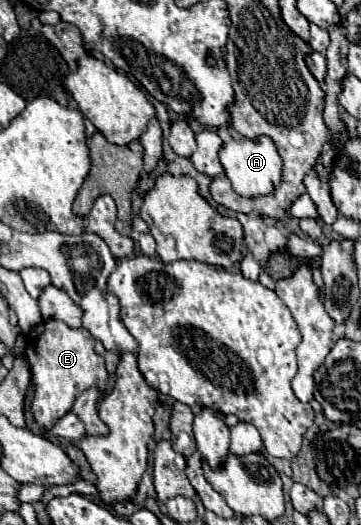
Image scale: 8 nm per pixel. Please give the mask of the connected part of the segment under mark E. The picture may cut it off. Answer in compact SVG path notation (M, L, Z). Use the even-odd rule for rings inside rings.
M59 320L41 322L27 334L25 358L31 368L31 386L33 386L31 412L37 424L51 428L61 416L65 416L71 410L73 400L91 386L105 390L109 374L105 370L103 356L95 354L93 344L95 338L85 328L73 330Z

